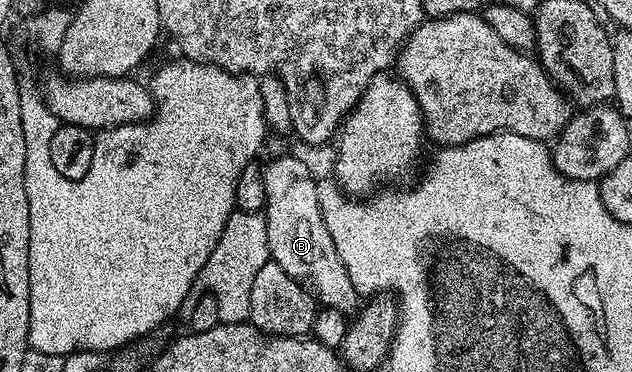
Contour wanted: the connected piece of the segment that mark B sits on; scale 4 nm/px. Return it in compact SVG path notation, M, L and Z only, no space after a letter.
M287 154L284 158L275 158L266 167L262 167L264 196L266 198L265 215L268 224L268 252L270 261L276 262L289 276L308 287L323 306L337 308L337 312L351 316L360 305L361 296L353 288L353 280L349 280L349 272L345 272L345 264L341 264L341 256L337 256L337 244L333 244L333 236L323 217L321 190L311 179L311 170L299 158Z

